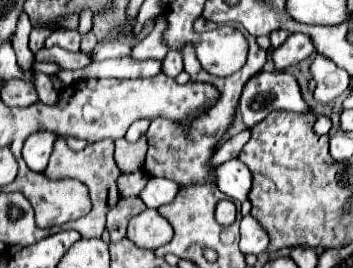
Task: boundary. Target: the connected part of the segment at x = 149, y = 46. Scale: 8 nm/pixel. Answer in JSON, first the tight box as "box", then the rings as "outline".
{"box":[131,21,167,61],"outline":[[[155,21],[155,29],[143,41],[139,41],[133,47],[131,57],[133,59],[157,59],[157,61],[163,61],[165,55],[167,55],[167,47],[163,47],[159,43],[159,31],[163,31],[163,23]]]}

